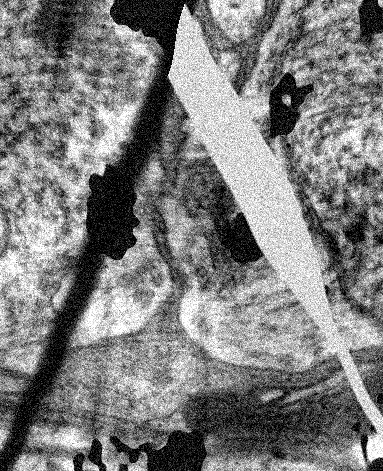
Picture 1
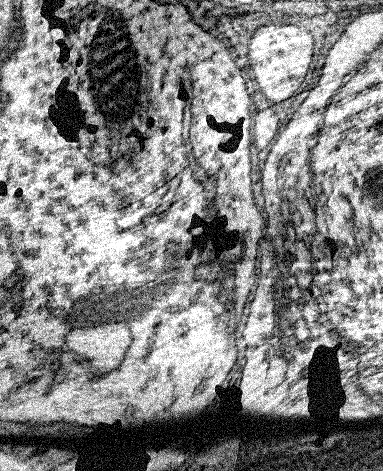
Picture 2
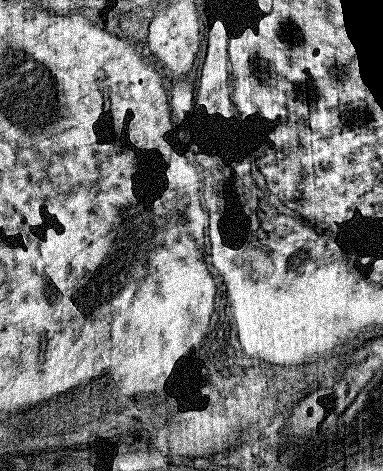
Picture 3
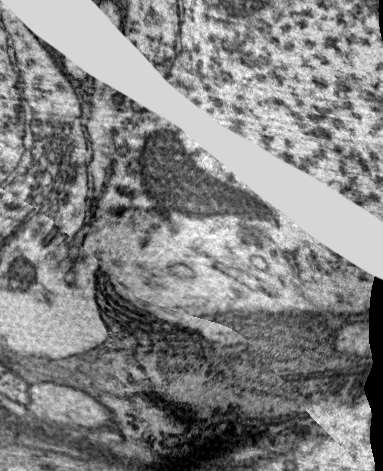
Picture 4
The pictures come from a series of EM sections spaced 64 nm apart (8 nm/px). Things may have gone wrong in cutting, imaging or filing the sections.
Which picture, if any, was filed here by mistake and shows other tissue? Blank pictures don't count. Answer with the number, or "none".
none

